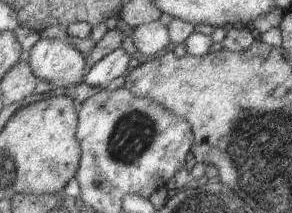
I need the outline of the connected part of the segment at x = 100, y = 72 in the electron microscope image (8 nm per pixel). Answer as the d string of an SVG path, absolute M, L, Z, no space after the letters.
M125 49L113 51L105 59L101 59L97 65L93 65L89 75L85 77L85 83L93 87L103 87L103 89L109 87L111 81L115 81L117 77L125 77L129 73L129 63L133 57L135 55L129 55Z

